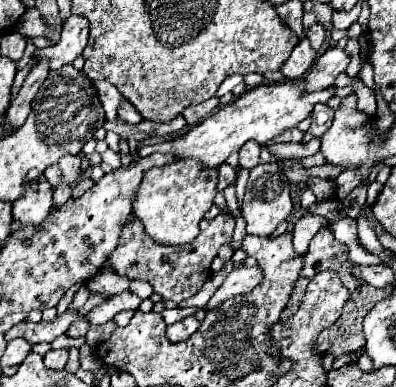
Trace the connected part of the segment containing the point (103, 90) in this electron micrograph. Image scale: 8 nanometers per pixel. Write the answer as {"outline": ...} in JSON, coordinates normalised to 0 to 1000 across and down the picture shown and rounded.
{"outline":[[[247,207],[237,212],[242,227],[247,227],[247,248],[253,248],[253,264],[263,274],[263,289],[268,289],[268,310],[293,310],[298,305],[298,269],[308,258],[308,243],[298,238],[293,222],[283,222],[278,212],[268,207]]]}

